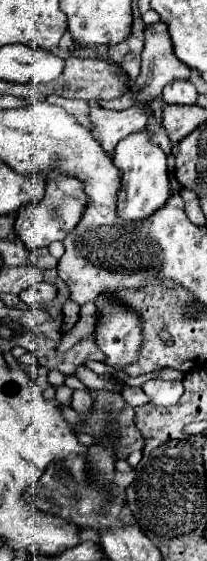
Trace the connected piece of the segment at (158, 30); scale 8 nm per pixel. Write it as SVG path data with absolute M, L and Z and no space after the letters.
M157 21L153 25L147 25L145 27L145 47L143 47L143 67L141 67L141 75L137 77L137 83L133 81L131 83L131 95L123 95L119 99L113 99L113 101L101 101L101 105L105 109L113 109L113 111L121 111L121 109L129 109L135 101L139 103L147 103L151 99L155 99L157 95L161 95L163 87L173 83L173 81L181 81L181 79L189 79L191 75L191 69L181 63L175 53L173 53L173 45L171 45L171 37L169 37L169 31L167 31L167 25L163 21Z

